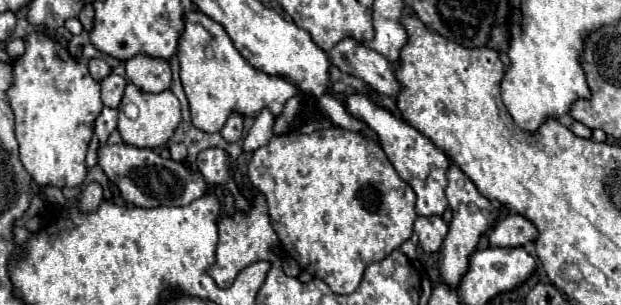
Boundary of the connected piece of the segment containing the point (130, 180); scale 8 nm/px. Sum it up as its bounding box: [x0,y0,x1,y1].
[98,144,208,208]

